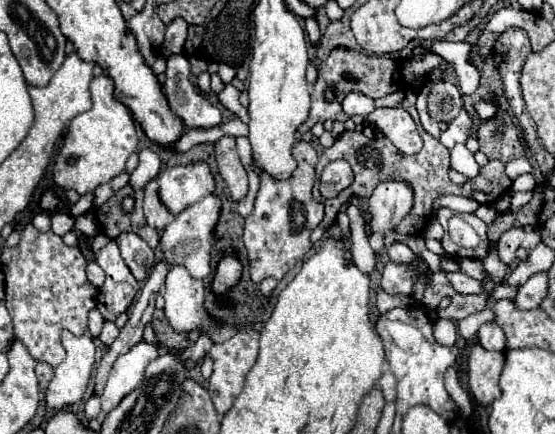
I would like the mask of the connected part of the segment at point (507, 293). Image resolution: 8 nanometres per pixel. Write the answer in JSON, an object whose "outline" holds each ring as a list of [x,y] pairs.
{"outline":[[[500,285],[500,289],[494,289],[492,293],[492,299],[514,299],[518,293],[518,287],[512,287],[512,285]]]}

